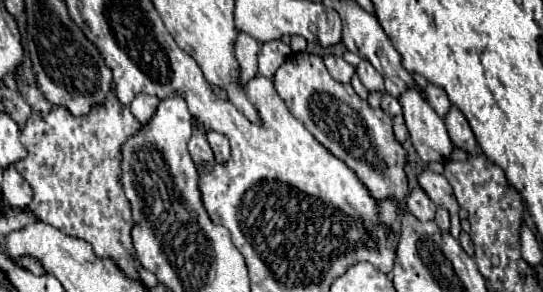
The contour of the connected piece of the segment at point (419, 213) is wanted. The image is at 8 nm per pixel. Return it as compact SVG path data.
M412 185L410 187L410 195L406 199L406 205L408 205L410 213L416 215L422 221L432 219L434 217L434 211L436 211L436 205L430 201L430 197L418 185Z

